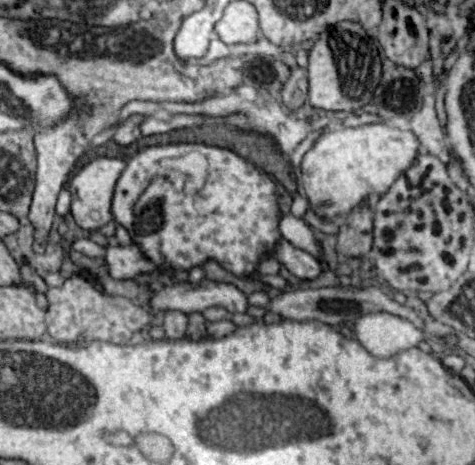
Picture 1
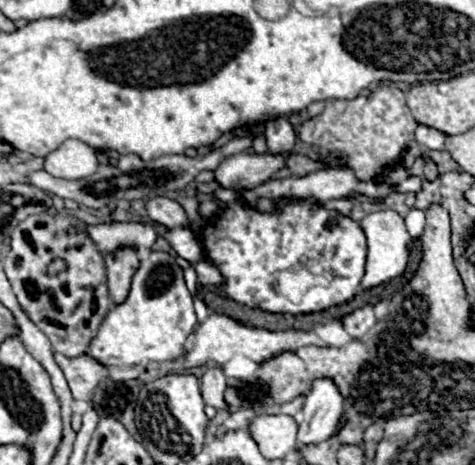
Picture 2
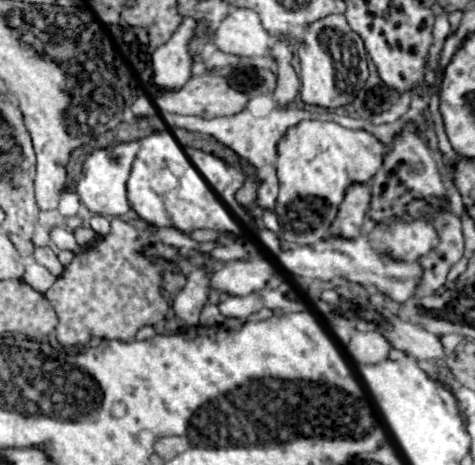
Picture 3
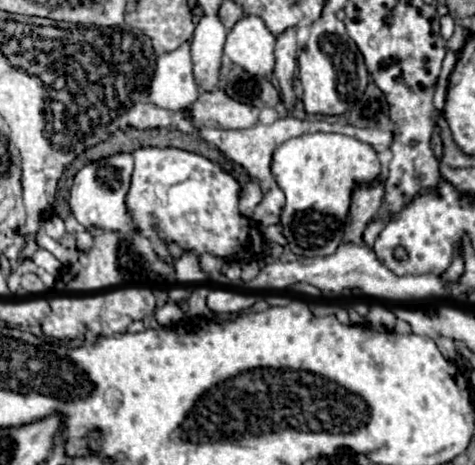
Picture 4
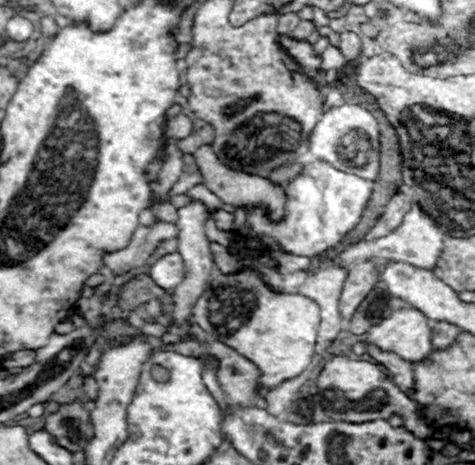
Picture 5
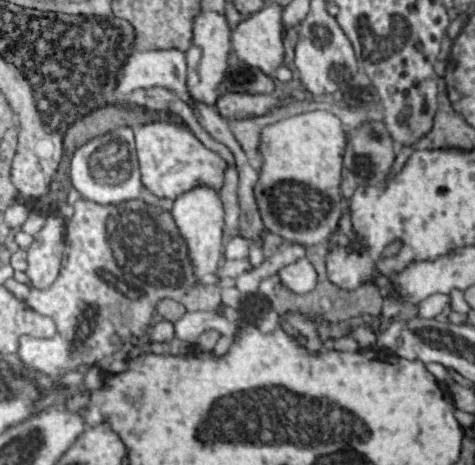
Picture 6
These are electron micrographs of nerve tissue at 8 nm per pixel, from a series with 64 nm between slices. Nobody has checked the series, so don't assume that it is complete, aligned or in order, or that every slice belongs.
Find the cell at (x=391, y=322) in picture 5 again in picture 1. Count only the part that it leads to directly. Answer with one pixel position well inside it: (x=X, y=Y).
(x=238, y=25)

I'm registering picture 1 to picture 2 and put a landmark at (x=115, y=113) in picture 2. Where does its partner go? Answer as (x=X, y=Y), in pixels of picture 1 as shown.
(x=333, y=374)

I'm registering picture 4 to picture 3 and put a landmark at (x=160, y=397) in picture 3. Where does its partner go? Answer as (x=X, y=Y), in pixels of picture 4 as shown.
(x=155, y=388)

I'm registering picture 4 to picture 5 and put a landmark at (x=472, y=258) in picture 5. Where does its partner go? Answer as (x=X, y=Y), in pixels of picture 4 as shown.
(x=157, y=23)

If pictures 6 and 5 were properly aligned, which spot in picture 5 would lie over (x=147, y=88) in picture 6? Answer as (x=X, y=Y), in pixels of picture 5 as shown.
(x=407, y=215)

